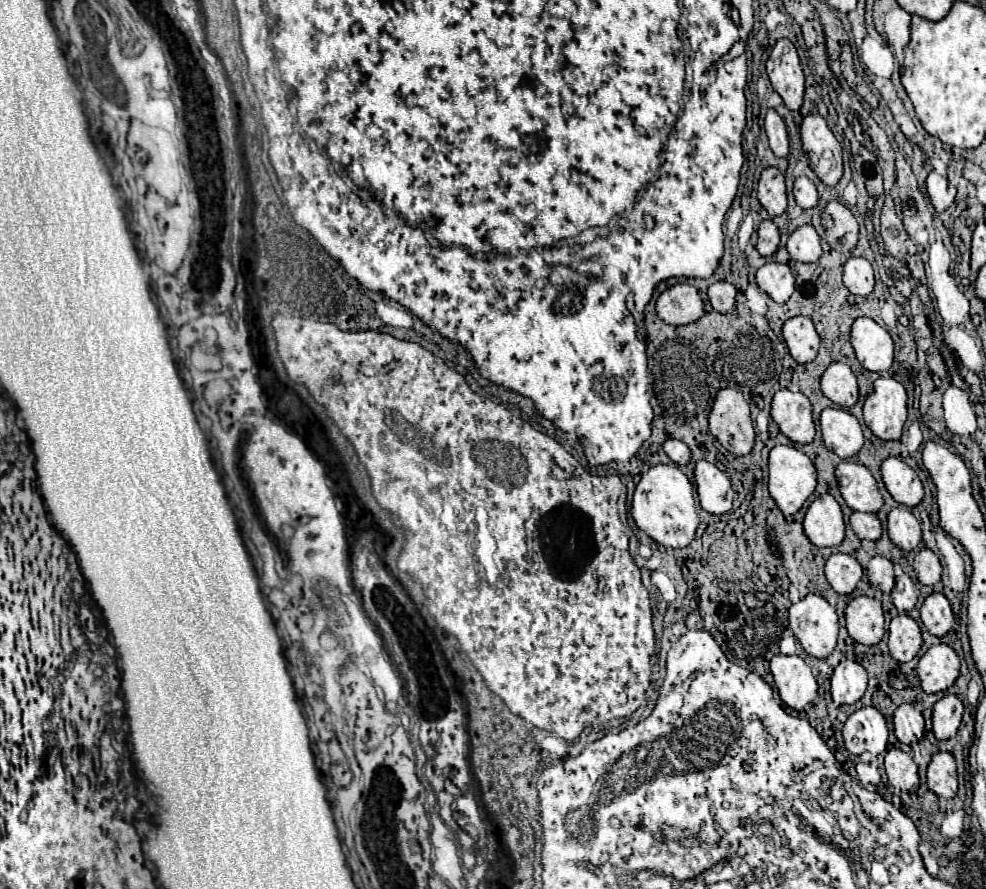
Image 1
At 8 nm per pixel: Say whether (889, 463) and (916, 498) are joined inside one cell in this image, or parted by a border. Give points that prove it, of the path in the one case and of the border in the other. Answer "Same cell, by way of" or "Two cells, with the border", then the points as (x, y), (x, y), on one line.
Same cell, by way of (904, 485)

